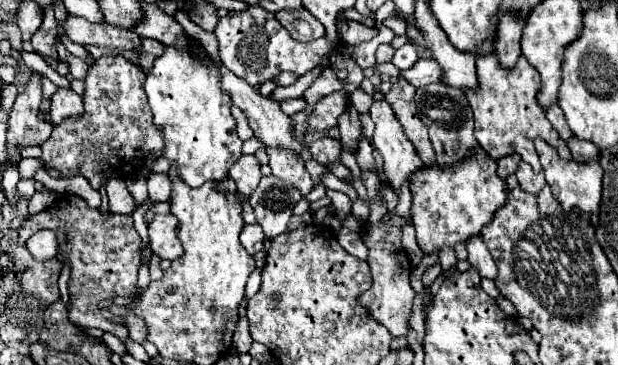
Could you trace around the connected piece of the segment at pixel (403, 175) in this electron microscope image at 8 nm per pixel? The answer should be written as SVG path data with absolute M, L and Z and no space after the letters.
M385 100L373 102L369 116L375 122L373 142L385 160L389 186L399 192L403 180L411 178L411 174L417 172L423 162L415 154L415 146L411 146L411 140L405 136L401 122L395 118L393 108Z

